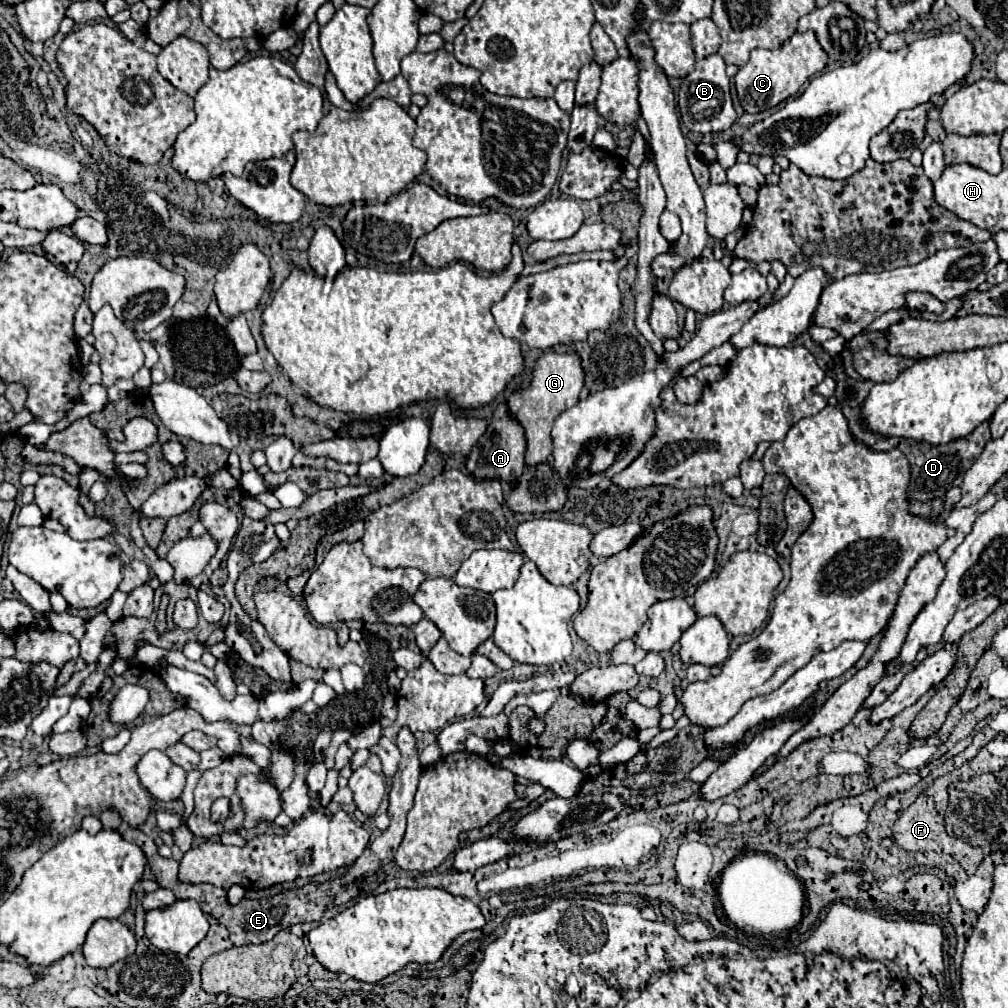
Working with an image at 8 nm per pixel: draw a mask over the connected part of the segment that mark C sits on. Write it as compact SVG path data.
M814 31L806 33L794 33L788 41L784 41L778 49L754 49L750 53L750 61L740 67L740 71L734 75L734 85L738 91L740 105L746 113L760 113L766 109L776 107L780 101L788 99L790 95L798 93L798 89L816 73L820 73L826 67L826 53L818 45Z

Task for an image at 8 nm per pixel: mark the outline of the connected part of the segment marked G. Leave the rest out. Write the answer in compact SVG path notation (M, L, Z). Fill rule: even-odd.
M546 351L534 367L534 377L528 389L520 389L508 397L506 407L508 413L524 427L526 433L526 465L534 467L540 463L546 463L548 455L552 453L552 437L550 429L554 419L566 411L568 407L574 407L578 403L578 395L584 387L584 371L580 365L580 359L576 353L554 353Z

